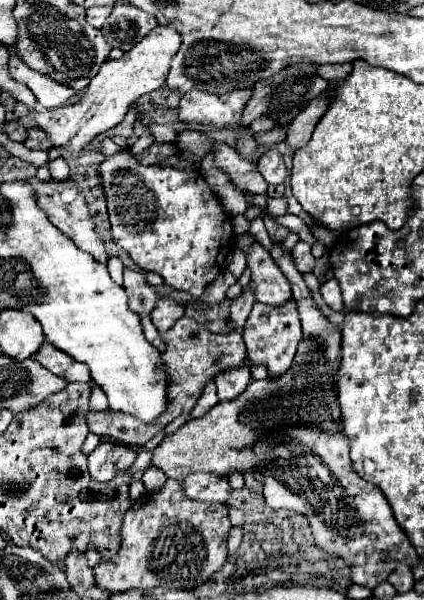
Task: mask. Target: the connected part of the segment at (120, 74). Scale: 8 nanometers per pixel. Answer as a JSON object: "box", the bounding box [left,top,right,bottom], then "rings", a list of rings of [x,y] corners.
{"box":[30,25,180,155],"rings":[[[158,25],[156,31],[150,31],[146,39],[140,41],[140,45],[136,45],[132,51],[124,53],[124,57],[104,61],[96,77],[86,87],[84,97],[80,97],[78,103],[58,109],[46,109],[40,113],[30,111],[32,119],[46,133],[54,149],[68,151],[70,155],[78,155],[98,133],[114,129],[140,95],[150,93],[164,85],[164,79],[168,75],[168,63],[172,55],[178,51],[178,47],[180,47],[178,31],[174,31],[172,27]]]}

